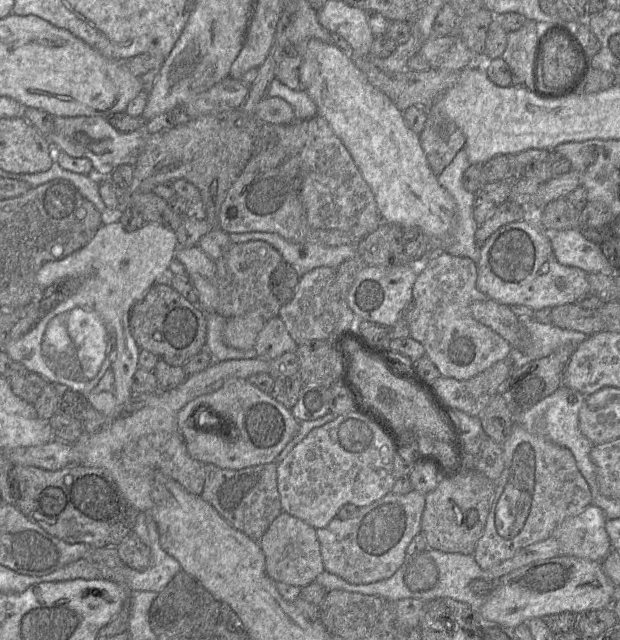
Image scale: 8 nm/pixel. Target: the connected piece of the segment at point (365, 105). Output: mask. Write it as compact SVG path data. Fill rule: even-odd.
M309 39L299 49L301 57L300 82L317 106L317 115L323 117L335 135L351 154L364 180L375 197L383 222L401 227L418 227L437 245L438 239L445 238L450 231L456 214L456 203L442 187L432 171L422 149L419 134L405 123L403 112L384 94L373 86L366 75L355 65L353 59L333 42Z

